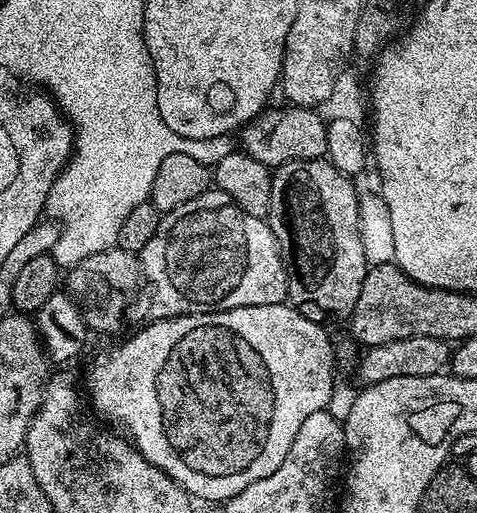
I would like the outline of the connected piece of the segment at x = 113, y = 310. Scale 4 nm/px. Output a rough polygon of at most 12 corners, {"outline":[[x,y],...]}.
{"outline":[[116,246],[69,268],[87,328],[110,331],[143,282]]}

